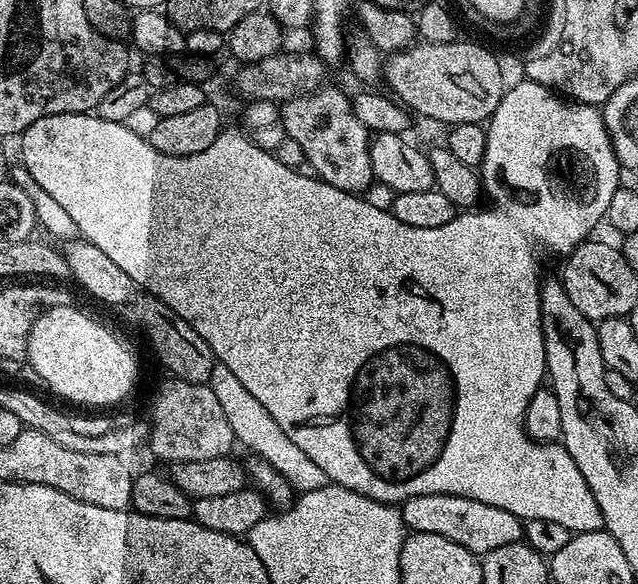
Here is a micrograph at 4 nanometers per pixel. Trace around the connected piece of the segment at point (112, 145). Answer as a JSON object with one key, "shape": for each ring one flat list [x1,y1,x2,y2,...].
{"shape":[[520,78,520,81,513,88,511,85,505,91,503,98,500,99,494,110,494,114,487,121,486,131,488,134,486,154,478,171,482,181,483,195,487,199,488,196,492,199,493,208,481,207,479,210,461,211,450,222,446,222,446,226,434,226,431,230,422,230,422,226,406,226,406,222,398,222,398,218,394,218,391,211,378,210,377,207,372,206,363,195,338,190,338,186,330,186,325,180,316,176,307,177,301,170,290,166,282,166,282,162,278,162,275,154,260,149,252,141,251,135,245,134,243,131,240,131,240,133,222,130,218,134,218,138,214,138,214,146,202,150,202,154,167,156,158,150,154,150,154,146,147,138,134,134,133,130,128,130,124,123,106,122,102,117,95,114,75,112,74,114,58,114,57,116,38,118,38,122,34,122,25,132,20,133,18,143,20,143,20,156,24,159,21,160,22,167,30,170,30,178,34,178,38,182,38,186,42,186,42,189,46,190,46,194,50,194,54,198,54,202,58,202,62,206,62,210,66,210,70,214,70,218,74,220,80,231,80,236,93,243,94,246,98,246,99,250,102,250,119,269,124,270,133,279,137,289,143,290,147,295,155,296,166,306,170,306,170,310,174,310,174,314,178,314,178,318,190,322,190,326,194,326,194,330,198,330,202,342,206,342,210,346,213,357,222,366,226,366,226,370,232,371,238,377,238,382,242,382,242,386,246,386,246,390,250,390,250,394,254,394,254,398,258,398,258,402,262,402,264,409,270,413,270,418,274,418,275,422,278,422,282,432,328,476,331,483,393,506,403,505,404,501,422,494,450,494,462,498,474,498,474,502,486,502,486,506,498,506,498,510,506,510,510,514,514,514,521,522,534,518,547,518,558,522,561,526,566,526,566,530,570,530,574,534,577,532,598,532,604,528,602,510,598,510,598,502,594,502,594,494,590,490,590,486,586,486,586,478,582,478,582,470,578,470,578,466,574,466,574,458,570,458,570,454,564,449,563,443,540,444,528,437,524,430,524,411,530,402,530,398,534,398,534,394,546,380,544,335,542,334,542,314,540,313,542,275,540,276,540,264,536,261,536,254,537,252,570,253,595,233,592,231,595,230,596,223,599,220,601,223,607,217,610,198,614,198,616,191,622,187,622,180,620,180,622,165,614,154,614,146,610,142,610,134,606,130,604,117,599,107,573,102,571,99,557,94,545,84,539,84,527,78]]}

